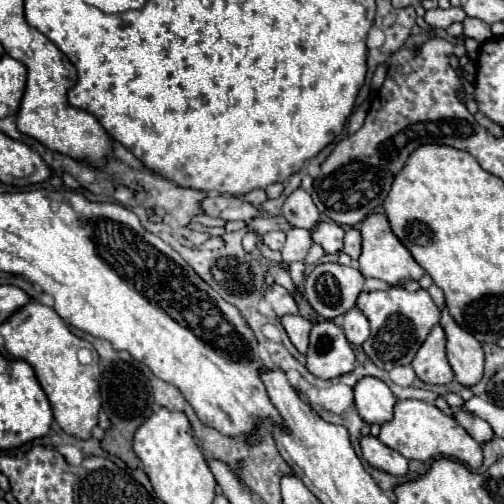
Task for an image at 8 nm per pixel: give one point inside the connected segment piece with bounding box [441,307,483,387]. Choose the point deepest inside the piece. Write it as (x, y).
(464, 352)

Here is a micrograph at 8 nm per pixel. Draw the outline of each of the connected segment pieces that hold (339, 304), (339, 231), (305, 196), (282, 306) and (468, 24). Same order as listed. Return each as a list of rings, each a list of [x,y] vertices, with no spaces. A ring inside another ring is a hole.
[[[321,263],[305,279],[305,299],[325,319],[335,319],[349,311],[361,291],[361,271],[339,263]]]
[[[329,221],[329,223],[319,223],[315,229],[313,229],[313,241],[323,245],[323,249],[327,253],[339,253],[341,247],[343,247],[343,237],[345,237],[345,231],[341,225]]]
[[[301,187],[293,191],[287,201],[283,203],[281,215],[287,219],[291,227],[301,227],[301,229],[313,229],[319,223],[319,211],[307,191]]]
[[[277,283],[265,289],[265,301],[273,307],[277,317],[283,317],[287,313],[299,313],[295,299],[289,295],[289,291],[285,291],[285,287]]]
[[[467,17],[463,21],[463,33],[471,39],[477,39],[479,43],[485,43],[485,39],[491,39],[493,33],[491,33],[491,27],[481,21],[481,19],[473,19],[473,17]]]

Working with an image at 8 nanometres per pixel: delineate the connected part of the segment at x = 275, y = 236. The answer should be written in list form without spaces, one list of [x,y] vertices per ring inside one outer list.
[[[275,229],[275,231],[269,231],[263,235],[263,243],[273,249],[273,251],[279,251],[285,243],[285,231],[283,229]]]

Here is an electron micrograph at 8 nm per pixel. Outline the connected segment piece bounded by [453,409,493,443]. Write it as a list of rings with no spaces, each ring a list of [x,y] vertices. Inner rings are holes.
[[[453,409],[453,419],[455,419],[473,439],[477,439],[479,443],[485,443],[485,441],[489,441],[489,439],[493,437],[493,429],[491,429],[491,425],[489,425],[487,421],[479,419],[479,417],[475,417],[475,415],[469,415],[469,413],[463,411],[463,409]]]

